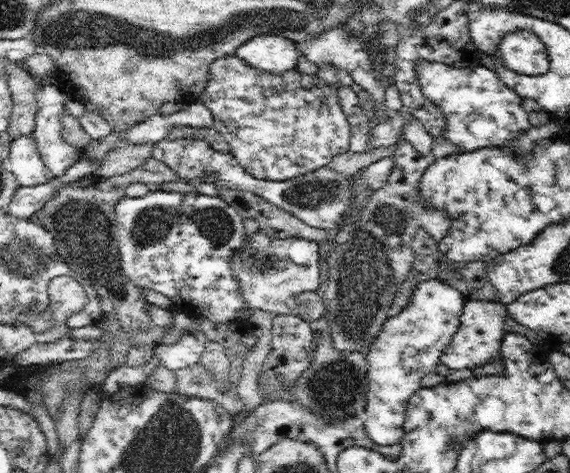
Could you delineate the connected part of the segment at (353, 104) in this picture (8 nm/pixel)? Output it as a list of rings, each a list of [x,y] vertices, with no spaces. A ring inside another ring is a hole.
[[[343,86],[338,93],[343,113],[351,126],[349,148],[353,152],[363,152],[366,150],[372,125],[361,109],[358,94],[351,87]]]

